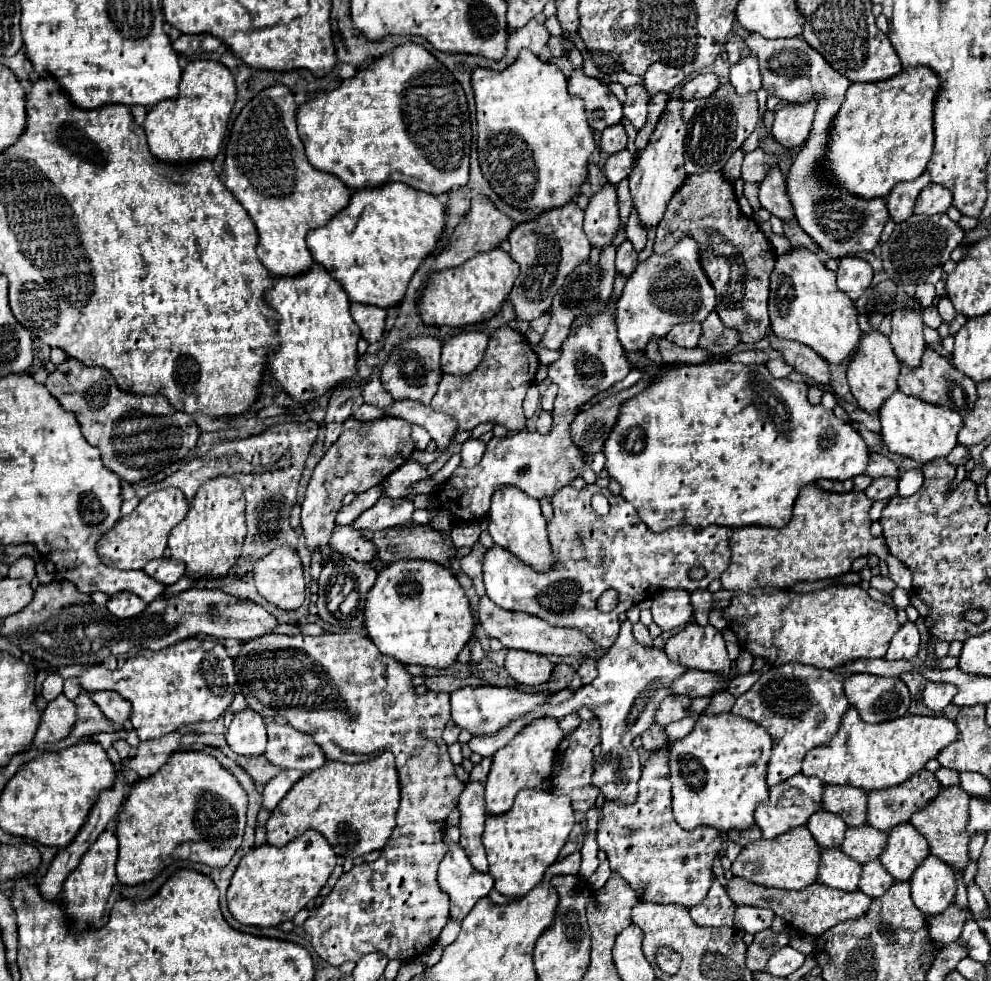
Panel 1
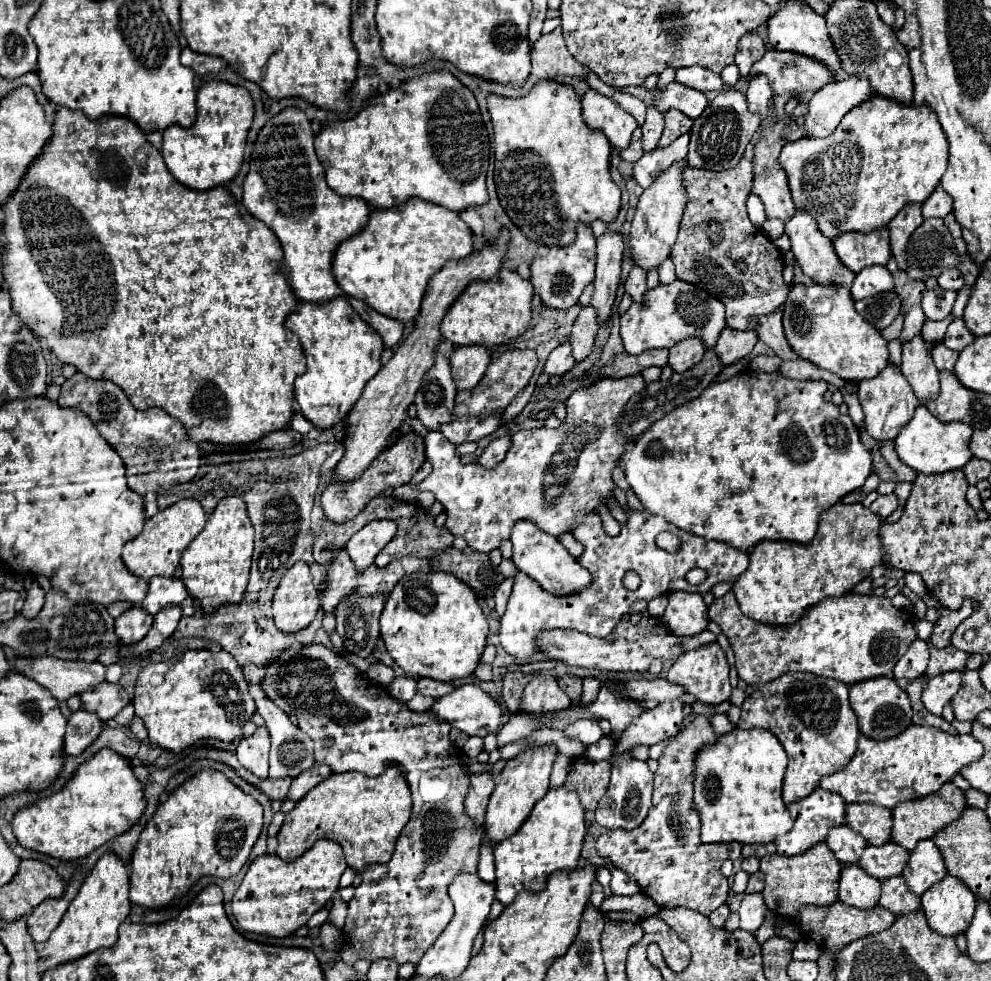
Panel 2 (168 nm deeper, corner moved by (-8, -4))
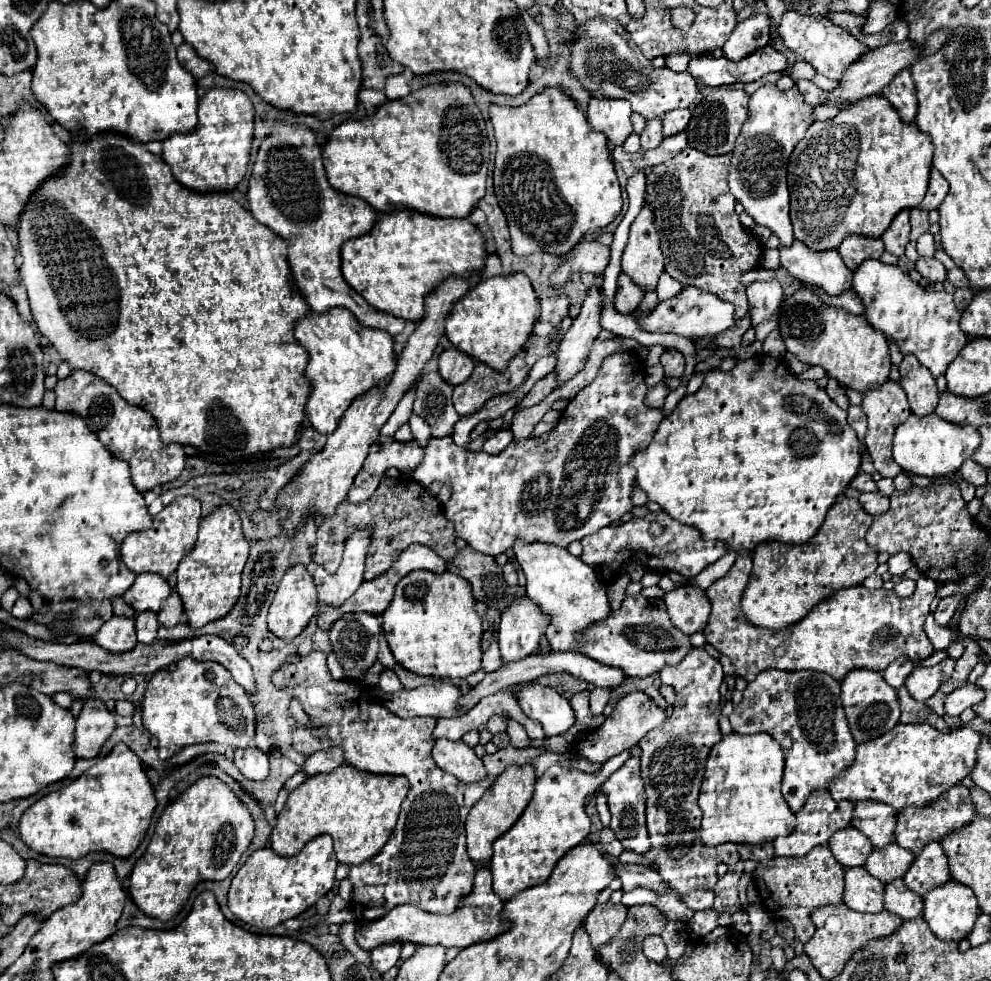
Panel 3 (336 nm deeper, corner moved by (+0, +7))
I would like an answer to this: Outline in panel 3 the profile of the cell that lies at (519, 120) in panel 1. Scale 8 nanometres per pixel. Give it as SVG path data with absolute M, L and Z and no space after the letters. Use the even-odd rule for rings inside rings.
M557 88L543 90L525 106L489 106L489 116L495 128L497 156L495 156L495 196L507 218L513 254L529 256L535 252L547 252L563 256L577 246L587 234L597 232L611 224L621 212L621 188L617 182L615 166L607 150L607 138L595 132L585 112L565 92Z

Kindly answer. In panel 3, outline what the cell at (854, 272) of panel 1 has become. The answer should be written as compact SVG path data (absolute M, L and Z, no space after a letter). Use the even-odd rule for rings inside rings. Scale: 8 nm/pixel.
M865 260L853 276L853 290L865 306L867 322L885 338L893 340L901 354L913 354L919 364L931 370L933 378L945 374L949 364L969 342L969 336L959 328L961 310L955 306L951 294L925 290L919 282L911 280L899 266L883 264L881 260Z

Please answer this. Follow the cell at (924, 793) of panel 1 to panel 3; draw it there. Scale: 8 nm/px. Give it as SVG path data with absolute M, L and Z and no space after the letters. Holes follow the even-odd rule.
M961 784L955 786L953 790L947 790L937 802L919 808L919 806L907 806L905 810L901 810L901 814L897 814L897 830L895 830L895 842L905 848L911 850L913 854L919 854L923 850L925 844L929 842L941 842L947 834L971 824L975 818L975 806L971 802L971 794L969 790Z

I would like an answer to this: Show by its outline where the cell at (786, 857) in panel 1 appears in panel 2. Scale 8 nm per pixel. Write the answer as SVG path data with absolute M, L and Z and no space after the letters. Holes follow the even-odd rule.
M817 843L793 857L777 853L767 855L761 859L759 869L765 873L765 889L761 895L775 915L793 919L797 909L803 905L829 905L837 901L837 877L841 871L841 863L833 857L833 851L825 843Z

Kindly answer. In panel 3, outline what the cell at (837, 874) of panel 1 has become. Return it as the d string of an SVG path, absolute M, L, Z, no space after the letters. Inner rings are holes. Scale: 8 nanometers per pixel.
M865 868L857 870L845 870L845 894L843 902L857 910L857 912L869 912L877 914L885 910L883 906L883 882L877 882Z

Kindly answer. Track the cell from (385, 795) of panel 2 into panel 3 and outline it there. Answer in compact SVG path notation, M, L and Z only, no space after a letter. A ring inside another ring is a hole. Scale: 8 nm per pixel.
M343 764L327 774L309 776L289 794L277 816L271 832L271 848L279 856L295 856L315 836L329 834L335 842L337 862L357 866L375 856L389 840L407 790L407 778L377 776L357 770L351 764Z

